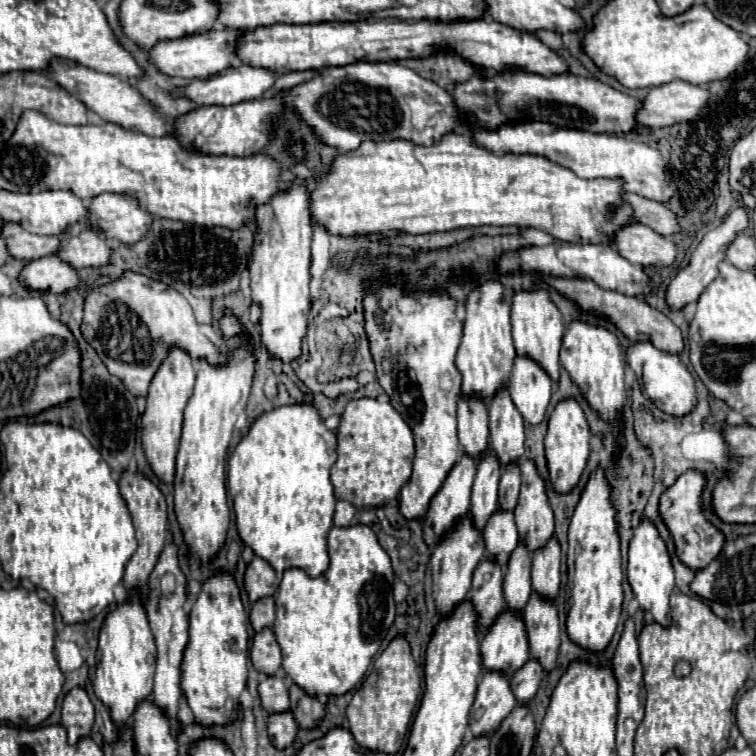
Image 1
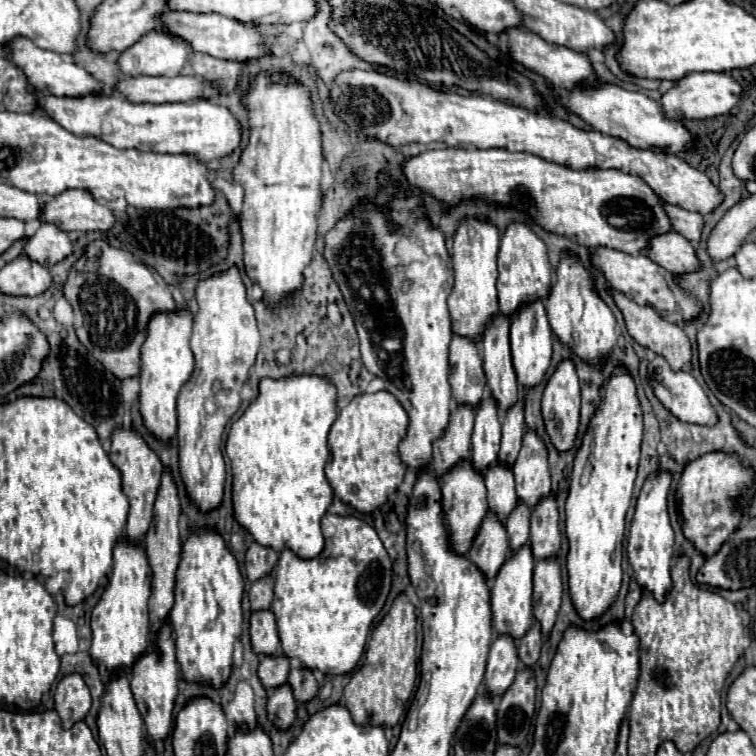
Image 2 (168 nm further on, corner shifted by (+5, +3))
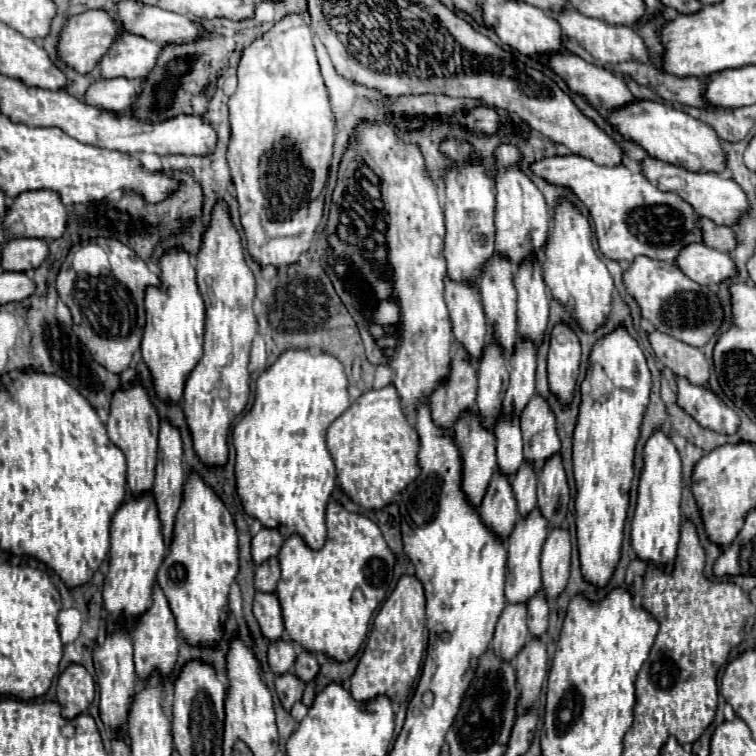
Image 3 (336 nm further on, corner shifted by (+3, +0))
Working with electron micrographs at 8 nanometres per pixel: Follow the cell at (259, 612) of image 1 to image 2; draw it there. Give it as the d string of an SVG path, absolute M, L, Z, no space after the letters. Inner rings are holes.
M271 575L251 585L249 601L251 601L253 611L267 611L271 607L271 601L273 601L273 577Z

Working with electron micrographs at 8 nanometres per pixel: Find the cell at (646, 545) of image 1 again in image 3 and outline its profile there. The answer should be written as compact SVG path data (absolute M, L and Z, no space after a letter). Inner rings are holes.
M655 430L655 436L649 438L643 446L643 470L639 478L639 496L637 496L635 516L631 520L631 544L635 554L645 562L655 562L657 566L665 568L665 572L671 572L677 542L679 542L679 528L681 528L681 458L671 436L663 430Z

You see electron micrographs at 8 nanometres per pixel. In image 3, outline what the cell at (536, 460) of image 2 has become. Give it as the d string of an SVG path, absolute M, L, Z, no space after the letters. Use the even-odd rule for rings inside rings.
M533 394L521 412L521 432L525 440L525 460L541 466L549 456L561 448L555 414L541 394Z

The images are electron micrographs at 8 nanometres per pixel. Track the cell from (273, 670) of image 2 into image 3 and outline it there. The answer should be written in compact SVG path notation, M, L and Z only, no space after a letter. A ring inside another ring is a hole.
M275 640L269 644L267 660L269 660L271 672L275 674L289 672L295 664L295 658L297 658L297 650L291 640Z

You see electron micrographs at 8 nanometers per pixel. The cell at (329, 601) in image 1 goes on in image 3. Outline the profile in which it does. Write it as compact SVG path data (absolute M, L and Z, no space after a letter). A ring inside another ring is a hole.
M331 500L327 506L327 540L325 546L319 550L311 550L303 538L289 536L281 550L279 550L279 564L281 564L281 580L277 584L277 596L281 600L283 622L289 638L309 652L323 652L339 662L351 660L359 646L363 644L367 630L369 630L369 616L373 616L375 608L383 602L387 588L393 580L393 564L395 556L389 550L387 542L379 526L355 512L349 512L343 504Z

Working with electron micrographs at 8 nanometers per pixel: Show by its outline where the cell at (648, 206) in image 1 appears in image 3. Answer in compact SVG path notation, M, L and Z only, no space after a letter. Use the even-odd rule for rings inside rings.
M701 218L699 220L701 230L705 232L705 244L711 248L717 248L721 252L729 252L737 246L737 234L735 228L729 226L717 226L715 222L711 222L709 218Z

